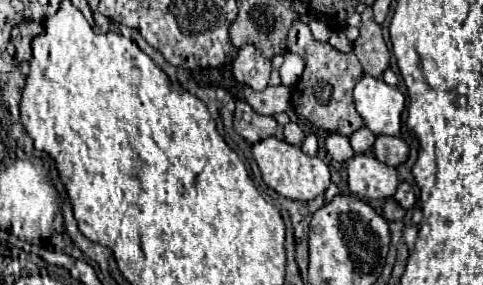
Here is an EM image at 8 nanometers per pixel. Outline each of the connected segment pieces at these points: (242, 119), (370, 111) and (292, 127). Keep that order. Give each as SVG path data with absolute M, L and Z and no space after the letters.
M237 101L233 127L251 145L259 143L259 141L263 141L267 137L279 137L279 139L283 139L279 123L273 117L265 117L265 115L255 113L245 101Z
M365 75L361 81L357 81L353 99L357 113L371 133L399 135L405 97L397 87L387 85L383 79Z
M287 123L285 125L285 141L291 143L291 145L301 145L305 139L305 133L301 131L301 127L297 123Z

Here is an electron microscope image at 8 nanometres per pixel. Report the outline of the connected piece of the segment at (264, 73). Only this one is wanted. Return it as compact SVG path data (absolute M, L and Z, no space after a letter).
M245 45L239 49L237 59L233 61L233 77L239 83L253 87L255 91L263 91L269 85L271 61L259 53L253 45Z

